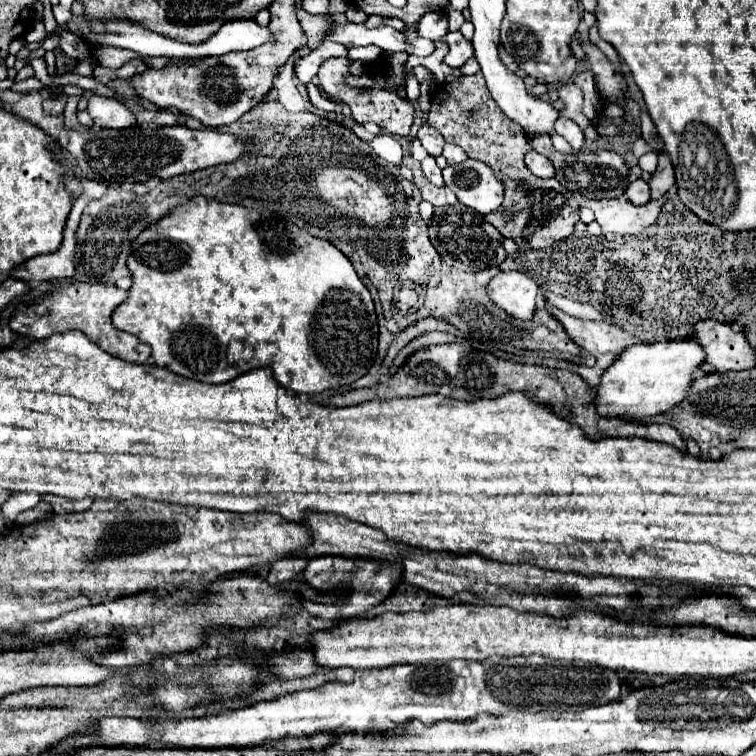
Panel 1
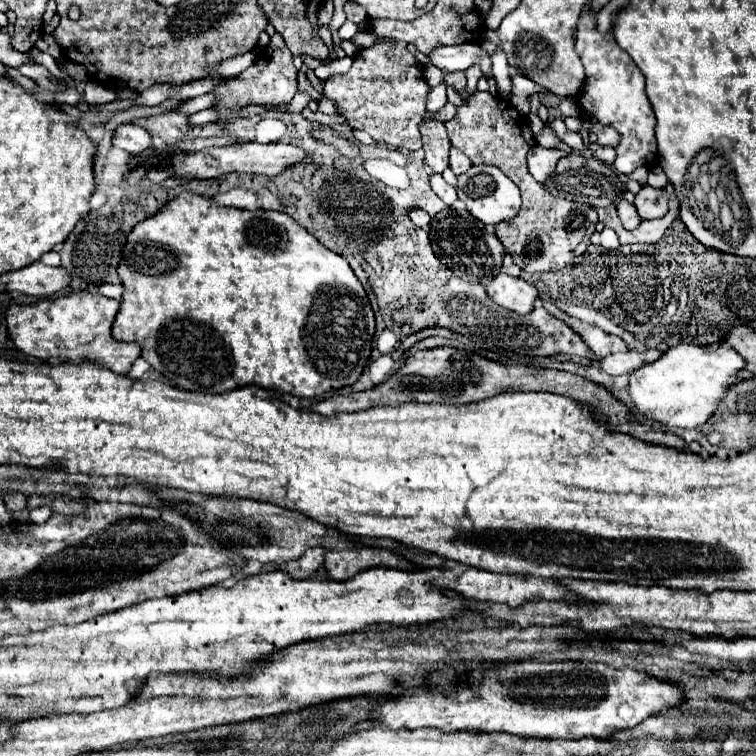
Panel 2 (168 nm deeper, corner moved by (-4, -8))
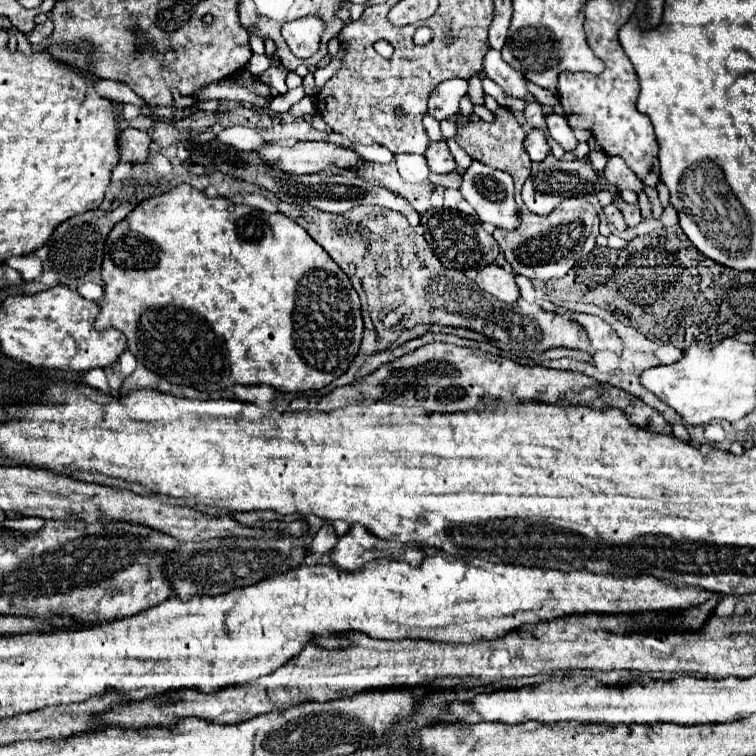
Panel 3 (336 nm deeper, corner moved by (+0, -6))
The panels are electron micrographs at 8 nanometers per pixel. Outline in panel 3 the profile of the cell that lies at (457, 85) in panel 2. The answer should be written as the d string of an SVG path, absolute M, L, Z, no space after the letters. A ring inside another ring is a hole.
M445 80L429 96L429 114L437 120L445 120L459 112L459 100L467 92L467 80Z

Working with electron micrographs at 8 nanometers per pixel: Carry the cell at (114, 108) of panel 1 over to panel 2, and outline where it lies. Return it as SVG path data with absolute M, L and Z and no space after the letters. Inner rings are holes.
M121 124L113 132L113 144L129 154L141 154L151 146L151 136L145 128L135 124Z

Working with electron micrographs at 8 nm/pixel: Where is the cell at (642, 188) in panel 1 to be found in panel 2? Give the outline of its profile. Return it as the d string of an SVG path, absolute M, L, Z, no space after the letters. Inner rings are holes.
M625 198L619 200L619 204L617 204L617 212L619 212L621 224L623 224L625 230L633 230L633 228L641 222L641 218L639 218L637 212L635 212L635 206L629 204Z

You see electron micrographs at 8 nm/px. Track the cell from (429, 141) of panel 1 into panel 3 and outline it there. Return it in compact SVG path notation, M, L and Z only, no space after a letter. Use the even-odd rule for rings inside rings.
M431 140L425 150L425 158L427 158L429 170L435 174L445 174L455 170L455 160L451 160L451 152L445 140L437 140L437 142Z

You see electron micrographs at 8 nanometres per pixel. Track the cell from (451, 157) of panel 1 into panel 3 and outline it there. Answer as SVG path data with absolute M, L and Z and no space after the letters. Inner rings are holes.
M449 138L447 144L449 144L449 150L451 150L451 154L453 154L455 162L457 162L457 170L459 170L459 172L467 170L469 164L471 164L471 156L469 156L469 154L467 154L467 152L465 152L453 138Z

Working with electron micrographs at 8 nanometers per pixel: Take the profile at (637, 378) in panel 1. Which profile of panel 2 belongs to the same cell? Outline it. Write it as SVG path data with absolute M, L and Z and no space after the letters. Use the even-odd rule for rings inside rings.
M677 344L657 362L645 364L631 374L629 394L635 408L647 418L669 428L697 428L715 414L727 390L737 384L735 378L743 368L743 358L727 344Z

